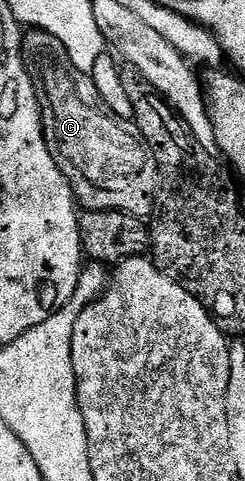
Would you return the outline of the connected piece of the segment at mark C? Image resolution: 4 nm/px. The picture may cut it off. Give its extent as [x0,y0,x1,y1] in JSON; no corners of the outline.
[21,28,159,218]

